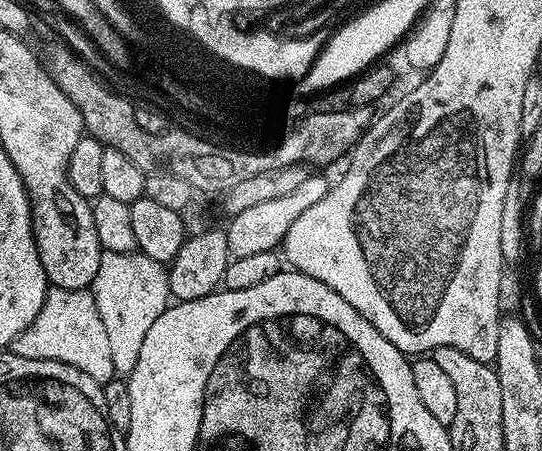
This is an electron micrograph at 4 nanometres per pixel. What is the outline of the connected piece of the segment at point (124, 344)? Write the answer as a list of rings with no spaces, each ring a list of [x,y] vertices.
[[[101,251],[92,277],[90,290],[107,332],[115,374],[126,377],[134,365],[138,365],[138,352],[142,350],[142,341],[146,341],[150,325],[154,325],[154,321],[158,321],[158,317],[162,317],[164,310],[170,306],[167,266],[158,261],[150,261],[150,257],[136,251]]]

